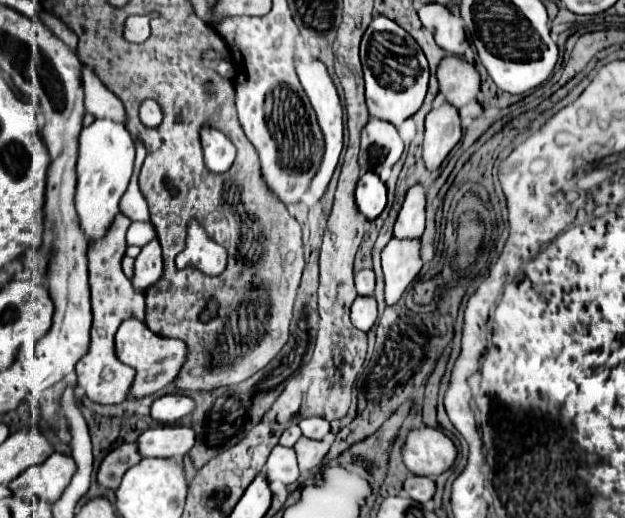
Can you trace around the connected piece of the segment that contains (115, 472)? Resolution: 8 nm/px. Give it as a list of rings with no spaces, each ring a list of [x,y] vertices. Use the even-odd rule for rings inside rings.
[[[122,444],[116,450],[112,450],[102,460],[100,470],[98,470],[98,482],[100,482],[100,486],[116,490],[118,484],[120,484],[120,480],[122,480],[122,476],[126,474],[126,470],[132,468],[138,460],[140,458],[138,458],[138,452],[136,452],[134,444]]]

